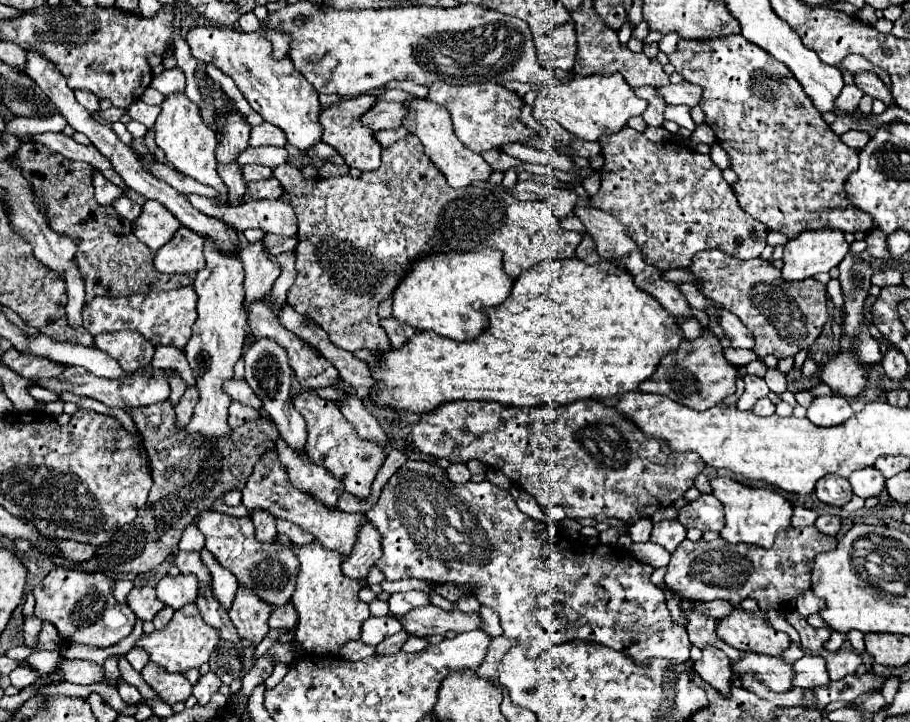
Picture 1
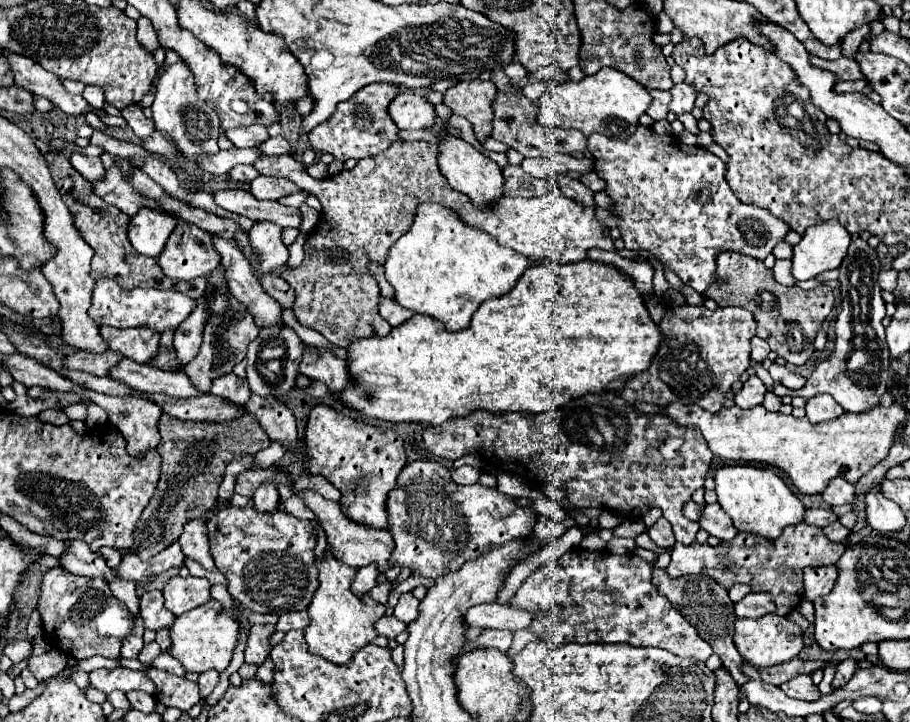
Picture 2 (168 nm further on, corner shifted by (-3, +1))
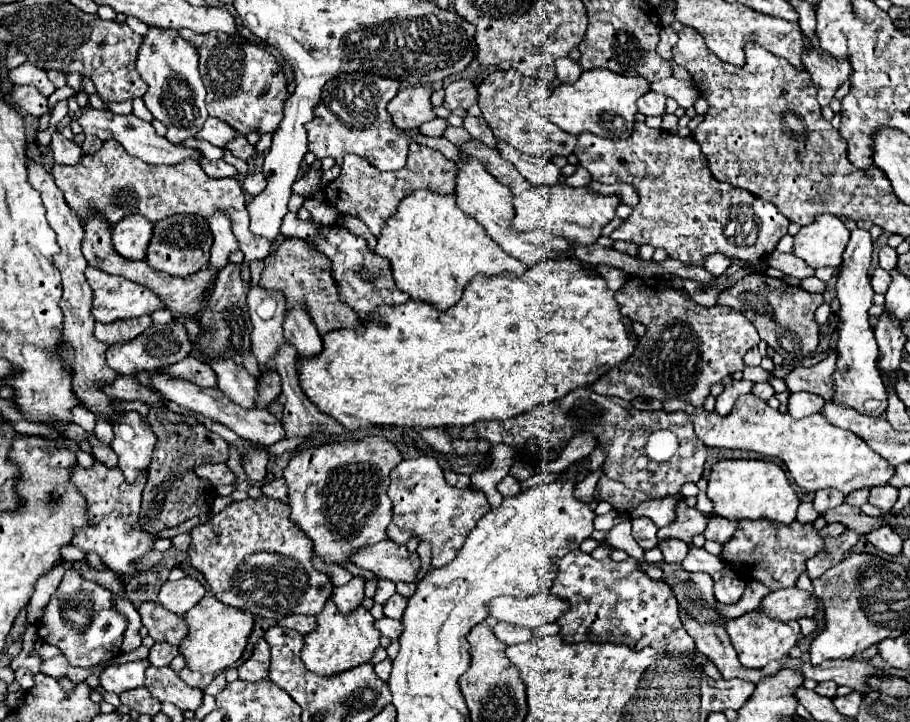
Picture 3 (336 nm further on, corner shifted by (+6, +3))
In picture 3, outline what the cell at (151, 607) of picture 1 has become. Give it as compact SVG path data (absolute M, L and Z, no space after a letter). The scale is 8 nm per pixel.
M145 602L139 608L143 626L149 630L149 636L155 638L155 642L169 642L173 646L179 646L187 636L187 624L181 616L165 610L161 604Z

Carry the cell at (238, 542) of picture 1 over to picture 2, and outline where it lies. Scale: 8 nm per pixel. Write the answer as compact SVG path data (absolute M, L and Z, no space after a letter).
M252 504L244 508L228 506L208 520L210 552L216 568L228 578L228 592L252 612L282 614L306 610L318 586L314 566L316 536L308 520L298 520L286 512L260 514Z

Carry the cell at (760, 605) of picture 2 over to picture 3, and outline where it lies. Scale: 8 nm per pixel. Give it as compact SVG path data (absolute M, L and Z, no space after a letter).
M781 588L769 592L769 596L761 602L761 608L767 616L789 622L799 618L813 618L817 614L817 600L805 590Z

